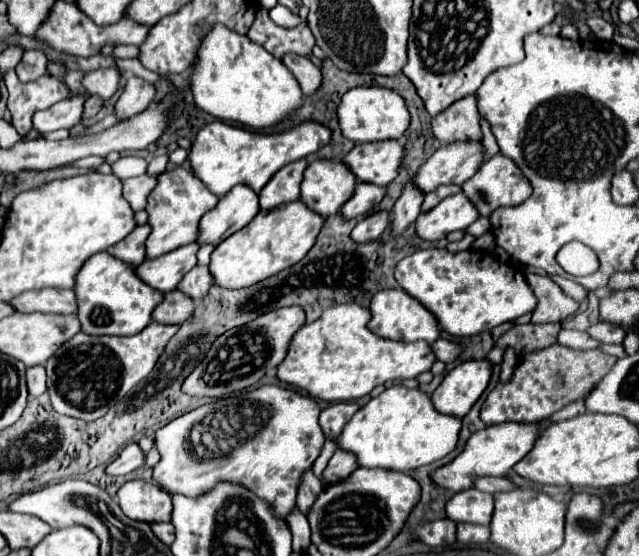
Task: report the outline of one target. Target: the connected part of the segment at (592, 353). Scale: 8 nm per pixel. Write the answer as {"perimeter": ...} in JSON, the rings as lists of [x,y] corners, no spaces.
{"perimeter":[[[553,344],[545,350],[537,350],[525,356],[515,372],[511,382],[497,384],[481,408],[481,420],[489,424],[501,422],[539,422],[561,410],[565,404],[581,398],[591,392],[597,382],[611,370],[615,356],[603,354],[599,350],[573,350],[561,344]]]}

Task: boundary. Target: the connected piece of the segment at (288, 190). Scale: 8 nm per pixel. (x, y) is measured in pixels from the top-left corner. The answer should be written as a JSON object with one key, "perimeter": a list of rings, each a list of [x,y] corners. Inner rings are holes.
{"perimeter":[[[307,160],[293,162],[289,166],[283,166],[267,184],[265,190],[259,194],[261,210],[271,210],[275,206],[281,206],[285,202],[299,200],[299,184],[303,180],[303,170],[307,168]]]}

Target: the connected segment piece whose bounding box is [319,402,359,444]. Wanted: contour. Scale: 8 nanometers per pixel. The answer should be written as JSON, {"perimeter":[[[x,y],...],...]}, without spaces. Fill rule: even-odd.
{"perimeter":[[[335,402],[329,408],[325,408],[319,416],[319,426],[321,426],[325,438],[329,438],[337,444],[343,426],[357,410],[359,410],[359,406],[355,402]]]}

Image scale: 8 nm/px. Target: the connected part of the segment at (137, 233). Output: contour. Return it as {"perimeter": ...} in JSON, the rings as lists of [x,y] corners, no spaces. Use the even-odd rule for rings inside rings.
{"perimeter":[[[137,226],[125,240],[121,240],[115,248],[107,250],[109,254],[129,262],[129,264],[141,264],[145,260],[145,238],[149,236],[149,226]]]}

